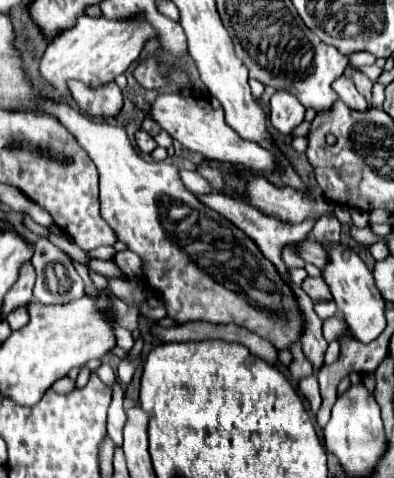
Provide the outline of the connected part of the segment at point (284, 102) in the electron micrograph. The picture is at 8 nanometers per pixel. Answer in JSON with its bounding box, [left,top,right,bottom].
[270,90,304,134]

